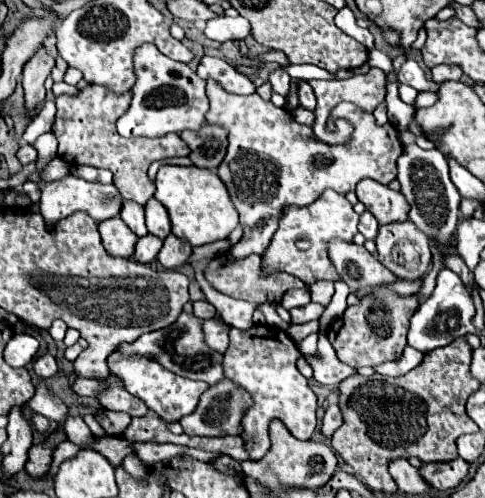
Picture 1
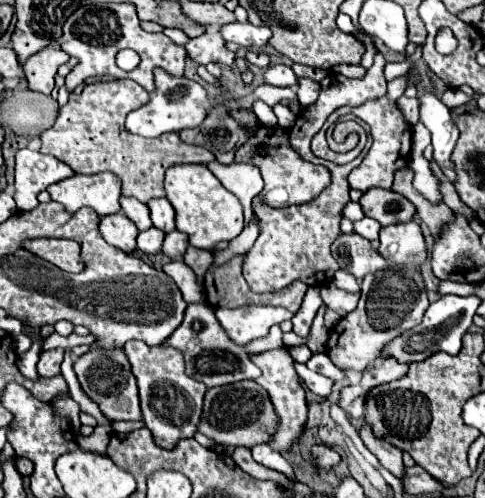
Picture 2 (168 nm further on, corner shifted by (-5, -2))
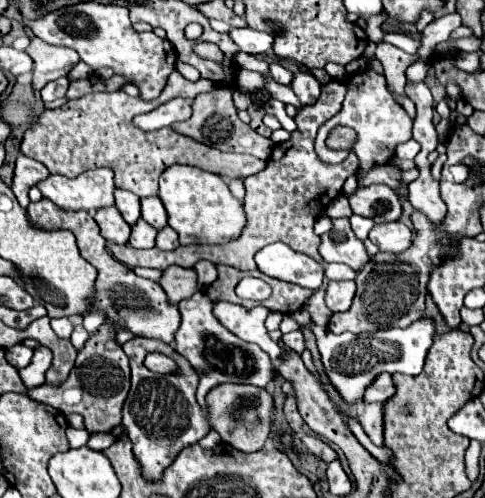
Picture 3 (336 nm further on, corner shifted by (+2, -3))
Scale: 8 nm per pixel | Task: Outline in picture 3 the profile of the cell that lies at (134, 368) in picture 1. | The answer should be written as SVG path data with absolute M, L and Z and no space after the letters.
M133 338L125 342L125 354L131 360L131 390L123 402L123 426L127 428L127 436L133 442L133 456L139 464L141 476L147 482L159 482L165 468L177 458L177 454L183 448L197 444L211 430L203 410L195 400L199 378L193 376L193 372L185 372L185 376L161 376L149 372L143 366L143 358L153 352L153 348L161 348L161 352L173 352L173 356L179 356L169 344L161 340Z

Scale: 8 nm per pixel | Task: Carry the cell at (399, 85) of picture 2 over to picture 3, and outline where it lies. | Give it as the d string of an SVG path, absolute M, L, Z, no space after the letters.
M457 12L453 14L445 14L443 18L437 18L433 20L431 24L427 24L427 28L421 32L421 40L423 40L423 46L421 50L417 52L419 54L419 60L429 60L429 54L431 54L431 48L439 42L445 42L449 38L449 34L461 26L461 16Z

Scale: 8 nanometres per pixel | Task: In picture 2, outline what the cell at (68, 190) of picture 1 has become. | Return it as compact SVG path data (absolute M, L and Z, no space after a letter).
M112 173L74 175L50 185L46 191L68 213L76 213L82 207L94 209L100 217L120 211L120 179Z

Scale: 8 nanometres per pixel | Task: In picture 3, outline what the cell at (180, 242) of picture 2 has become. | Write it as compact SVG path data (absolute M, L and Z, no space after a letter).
M165 226L159 230L157 234L157 248L161 250L173 250L179 246L179 240L177 240L177 232L171 228L171 226Z

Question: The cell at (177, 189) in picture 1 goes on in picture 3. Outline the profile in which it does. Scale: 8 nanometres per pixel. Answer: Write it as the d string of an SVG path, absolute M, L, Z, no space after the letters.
M181 164L169 166L159 178L159 198L167 210L169 226L179 234L179 242L183 246L187 246L187 244L227 244L227 242L239 238L241 230L247 224L243 204L231 194L231 190L223 182L223 178L217 174L205 172L201 168L195 168L195 166L181 166Z

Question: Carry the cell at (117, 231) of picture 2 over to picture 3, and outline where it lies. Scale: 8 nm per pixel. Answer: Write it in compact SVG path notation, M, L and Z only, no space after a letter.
M115 206L109 208L101 208L95 214L95 222L101 228L101 236L105 240L111 240L115 244L127 244L129 234L131 234L131 226L123 220L121 212Z

